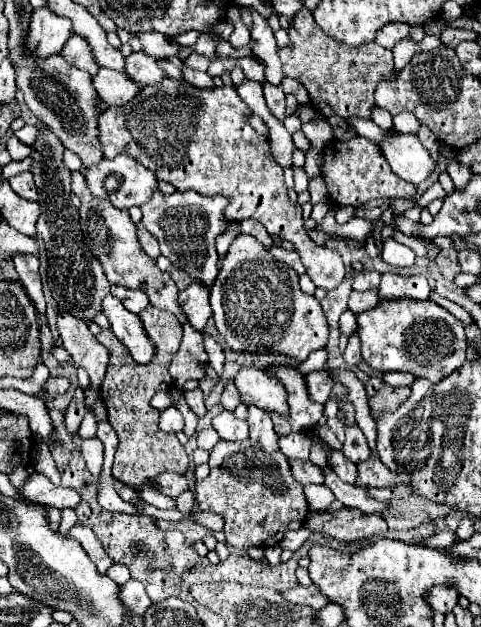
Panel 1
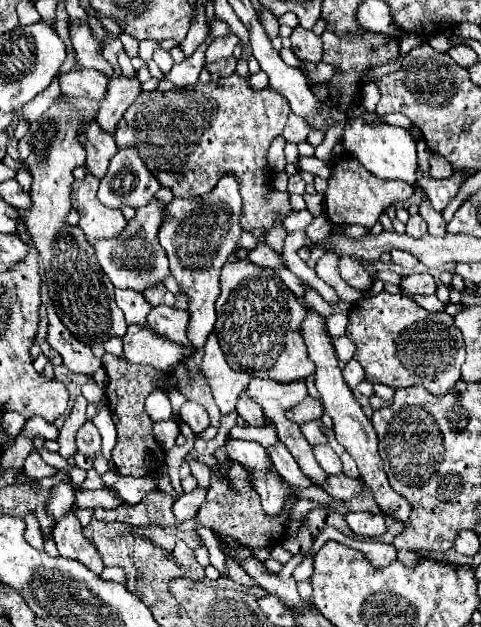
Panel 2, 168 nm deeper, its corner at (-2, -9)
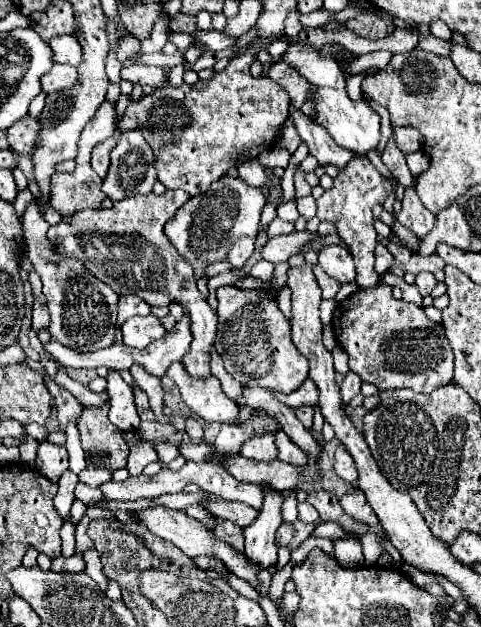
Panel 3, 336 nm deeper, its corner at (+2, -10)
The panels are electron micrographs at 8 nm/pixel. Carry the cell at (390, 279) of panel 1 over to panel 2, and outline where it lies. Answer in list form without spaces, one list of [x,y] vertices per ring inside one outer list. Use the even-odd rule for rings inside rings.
[[[409,274],[401,278],[401,292],[407,296],[429,296],[435,292],[435,280],[431,274]]]

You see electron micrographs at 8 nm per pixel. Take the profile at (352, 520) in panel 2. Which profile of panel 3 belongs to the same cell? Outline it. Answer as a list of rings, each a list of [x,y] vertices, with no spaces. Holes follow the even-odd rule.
[[[353,489],[349,493],[345,493],[341,497],[341,507],[347,511],[347,515],[351,515],[353,519],[369,525],[371,529],[379,525],[379,521],[375,519],[375,513],[371,509],[371,505],[365,499],[365,493],[361,489]]]

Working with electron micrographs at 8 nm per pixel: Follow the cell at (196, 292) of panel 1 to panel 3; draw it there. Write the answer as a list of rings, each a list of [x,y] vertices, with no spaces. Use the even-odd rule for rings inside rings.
[[[155,315],[131,317],[121,325],[121,331],[123,331],[123,343],[135,349],[145,349],[149,343],[165,335],[163,325]]]

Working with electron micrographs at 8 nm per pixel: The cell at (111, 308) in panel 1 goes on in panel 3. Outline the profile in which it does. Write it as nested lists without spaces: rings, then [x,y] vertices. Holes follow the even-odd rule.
[[[173,363],[167,375],[181,389],[181,397],[187,403],[187,407],[203,421],[217,423],[237,421],[239,405],[223,393],[221,383],[215,375],[209,375],[205,379],[193,379],[191,375],[187,375],[187,371],[183,371],[181,363]]]

